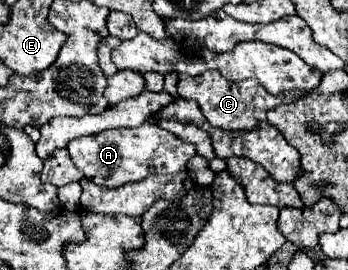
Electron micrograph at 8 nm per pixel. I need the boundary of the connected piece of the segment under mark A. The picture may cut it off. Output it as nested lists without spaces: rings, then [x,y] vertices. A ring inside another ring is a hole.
[[[144,122],[138,128],[108,130],[92,136],[82,136],[68,144],[68,154],[84,176],[98,184],[116,188],[128,182],[138,182],[150,174],[174,174],[186,170],[186,162],[196,154],[190,144],[178,140],[174,134],[158,128],[156,122]]]

